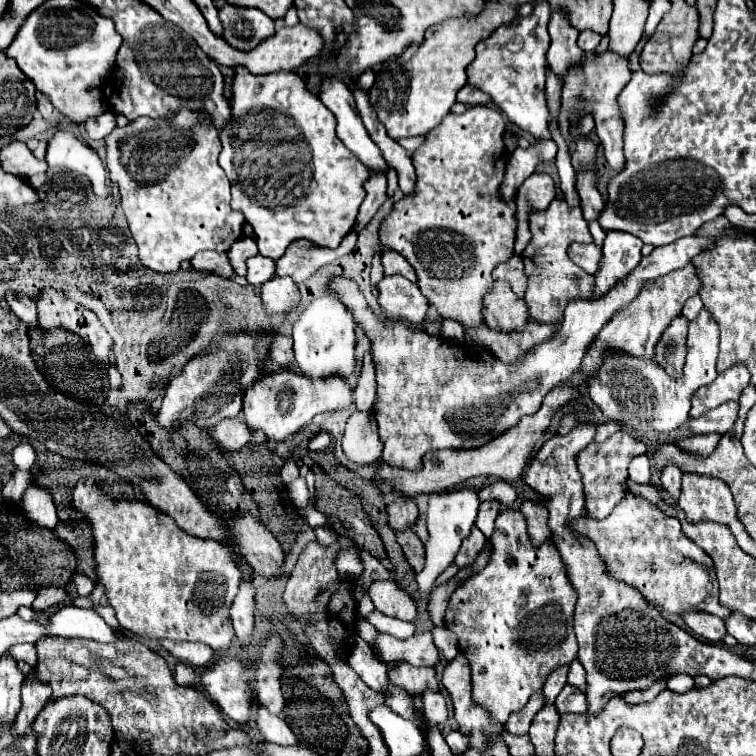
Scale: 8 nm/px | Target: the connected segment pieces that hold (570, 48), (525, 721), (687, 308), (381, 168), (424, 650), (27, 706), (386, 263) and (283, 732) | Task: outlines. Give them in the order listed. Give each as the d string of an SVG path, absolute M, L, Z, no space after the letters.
M552 12L550 24L550 50L548 50L548 68L558 76L560 84L566 80L566 70L574 66L574 58L582 58L586 54L578 44L578 30L568 24L564 12Z
M538 690L538 694L532 694L530 702L526 702L526 706L522 710L518 710L518 714L510 714L508 722L504 724L506 732L510 732L510 734L524 734L524 732L528 732L532 718L536 716L536 712L542 706L544 706L544 696Z
M696 294L696 296L692 296L692 298L688 298L688 300L686 300L682 314L684 314L688 320L694 320L694 318L698 316L700 308L702 308L702 300L700 300L700 296Z
M328 80L322 84L320 100L336 116L336 134L352 150L352 154L356 154L356 158L374 174L386 174L388 164L376 142L366 134L366 126L356 110L352 90L340 80Z
M430 632L424 634L414 634L408 640L396 640L390 634L380 634L376 642L376 654L386 662L386 664L396 664L396 662L410 662L414 666L434 666L440 658L438 650L432 644Z
M28 678L22 686L22 708L14 720L14 732L16 734L26 734L30 730L30 724L38 716L38 712L46 706L52 690L50 686Z
M384 250L382 252L382 266L384 266L384 274L386 276L394 276L394 274L402 274L404 278L408 278L410 282L416 282L416 274L414 268L406 262L404 256L400 256L394 250Z
M256 706L254 722L256 722L256 728L258 728L258 732L260 732L260 736L264 740L276 742L276 744L284 744L284 746L298 744L296 736L290 732L288 724L280 716L270 714L264 706Z

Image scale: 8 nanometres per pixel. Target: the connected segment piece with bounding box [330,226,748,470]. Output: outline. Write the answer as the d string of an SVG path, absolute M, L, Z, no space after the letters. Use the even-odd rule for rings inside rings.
M728 226L720 232L720 236L694 234L690 238L680 238L678 242L654 248L652 254L644 256L640 266L626 276L626 282L618 282L618 286L614 286L606 298L594 298L594 302L572 300L566 306L562 328L550 340L534 346L530 352L530 362L526 362L524 368L512 368L512 364L498 362L494 354L482 350L480 346L448 346L448 342L426 334L422 328L382 320L368 308L356 282L338 278L330 286L350 308L356 322L364 326L366 336L372 340L372 358L378 364L374 366L378 388L374 418L378 422L380 440L384 442L382 460L398 468L420 470L422 456L428 450L478 448L490 442L490 438L496 434L516 426L522 416L534 414L540 408L544 396L558 386L558 382L568 380L578 370L590 342L594 342L598 336L598 330L614 316L614 312L622 310L622 306L628 306L634 296L638 296L644 282L688 266L694 256L698 256L702 250L710 250L710 246L718 244L720 238L744 236L748 236L744 228ZM494 406L502 406L500 414L494 414ZM484 414L494 418L494 426L488 432L484 432Z

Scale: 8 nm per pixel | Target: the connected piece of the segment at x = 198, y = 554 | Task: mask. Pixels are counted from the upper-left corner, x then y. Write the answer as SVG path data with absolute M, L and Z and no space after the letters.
M82 478L72 492L74 506L88 518L94 532L96 572L106 588L110 606L116 610L120 628L148 640L188 640L204 642L214 650L228 650L234 640L230 622L230 606L240 586L240 570L220 542L186 534L176 522L142 502L112 502L102 494L96 480Z

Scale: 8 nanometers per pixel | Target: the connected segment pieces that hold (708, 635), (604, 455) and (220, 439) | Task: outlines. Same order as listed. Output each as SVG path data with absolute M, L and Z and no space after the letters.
M692 612L692 614L684 614L682 616L684 622L688 624L688 628L710 642L722 642L722 638L726 636L726 626L724 620L714 616L714 614L706 614L706 612Z
M616 432L606 442L590 442L578 456L578 468L582 472L584 482L584 496L586 496L586 512L592 518L606 518L606 514L612 512L612 508L622 500L626 492L626 478L628 478L628 464L634 456L646 454L646 444L638 442L626 432Z
M230 418L222 420L218 426L212 428L210 436L222 450L240 450L250 440L250 430L242 420Z

